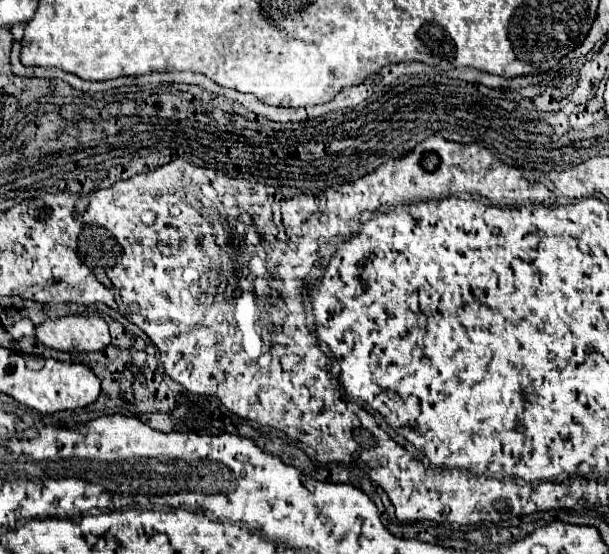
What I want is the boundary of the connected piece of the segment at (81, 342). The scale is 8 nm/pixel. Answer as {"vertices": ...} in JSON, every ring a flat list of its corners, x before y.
{"vertices":[[62,316,36,326,36,338,54,350,96,352,110,344,108,324,100,316]]}

